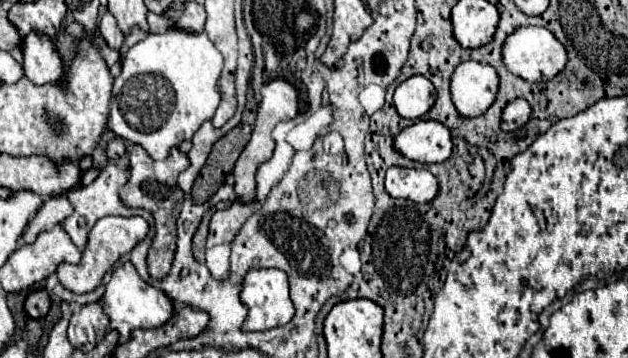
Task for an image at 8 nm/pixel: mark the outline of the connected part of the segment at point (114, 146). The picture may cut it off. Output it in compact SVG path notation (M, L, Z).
M113 138L113 140L109 142L109 146L107 146L107 158L109 158L109 160L121 158L125 152L127 152L127 148L125 148L125 140L123 140L123 138Z

